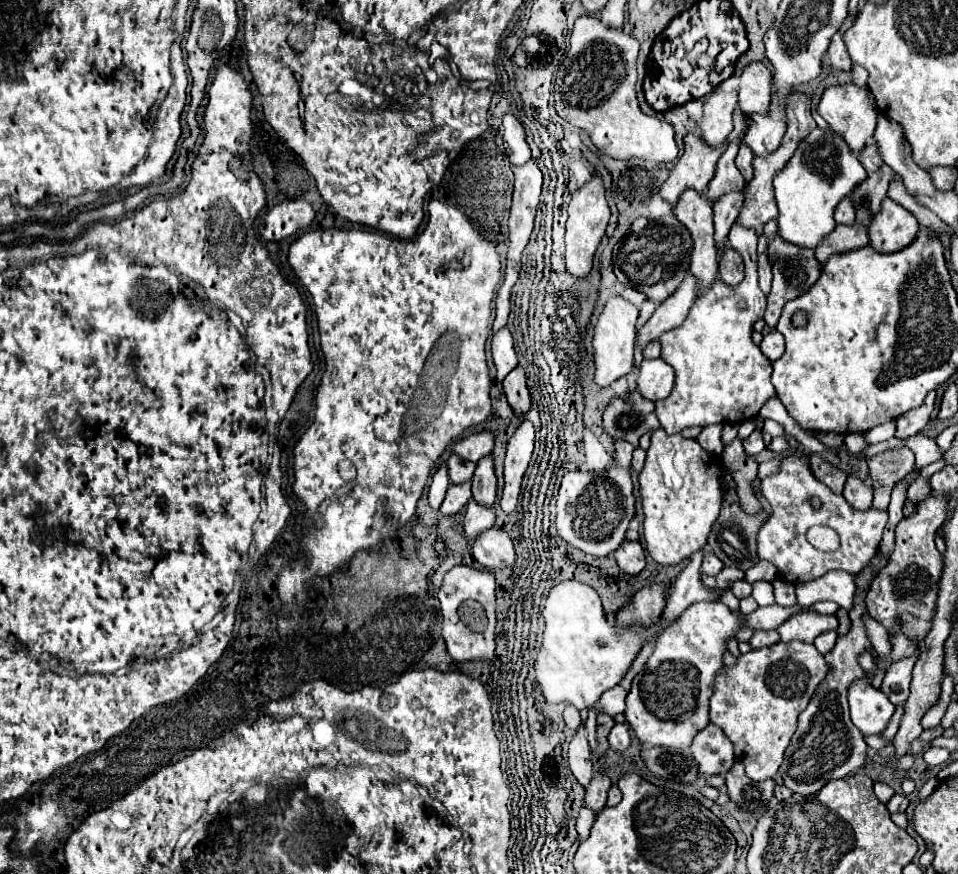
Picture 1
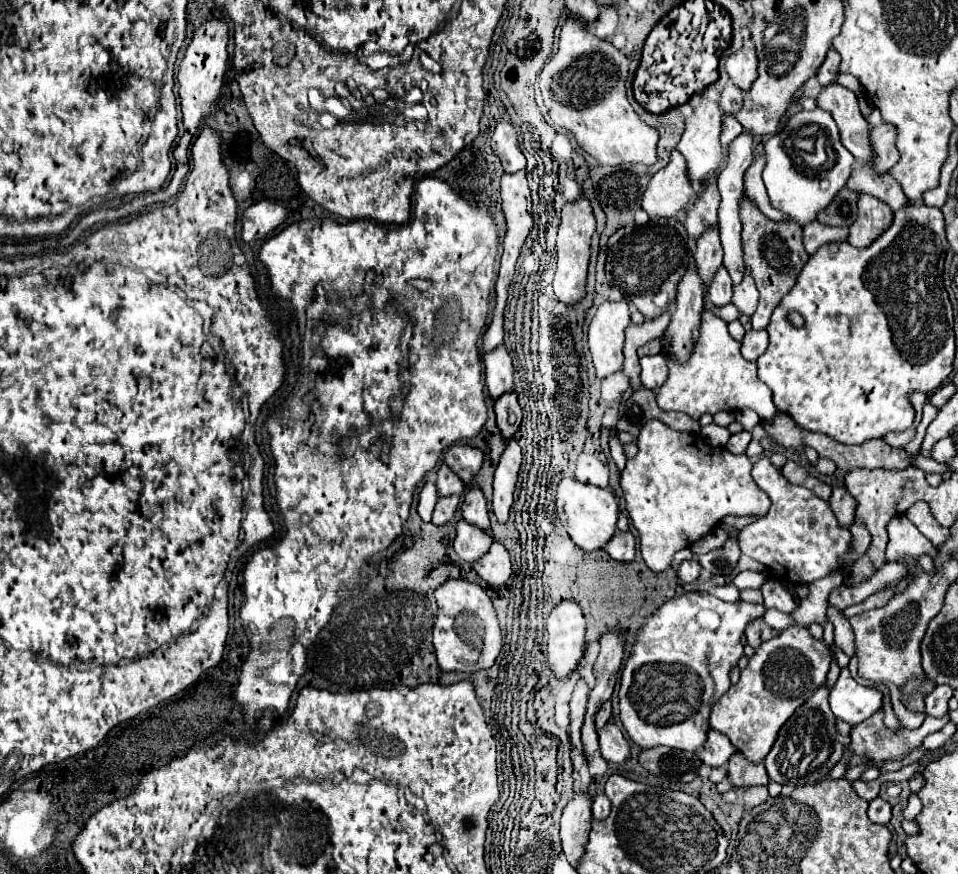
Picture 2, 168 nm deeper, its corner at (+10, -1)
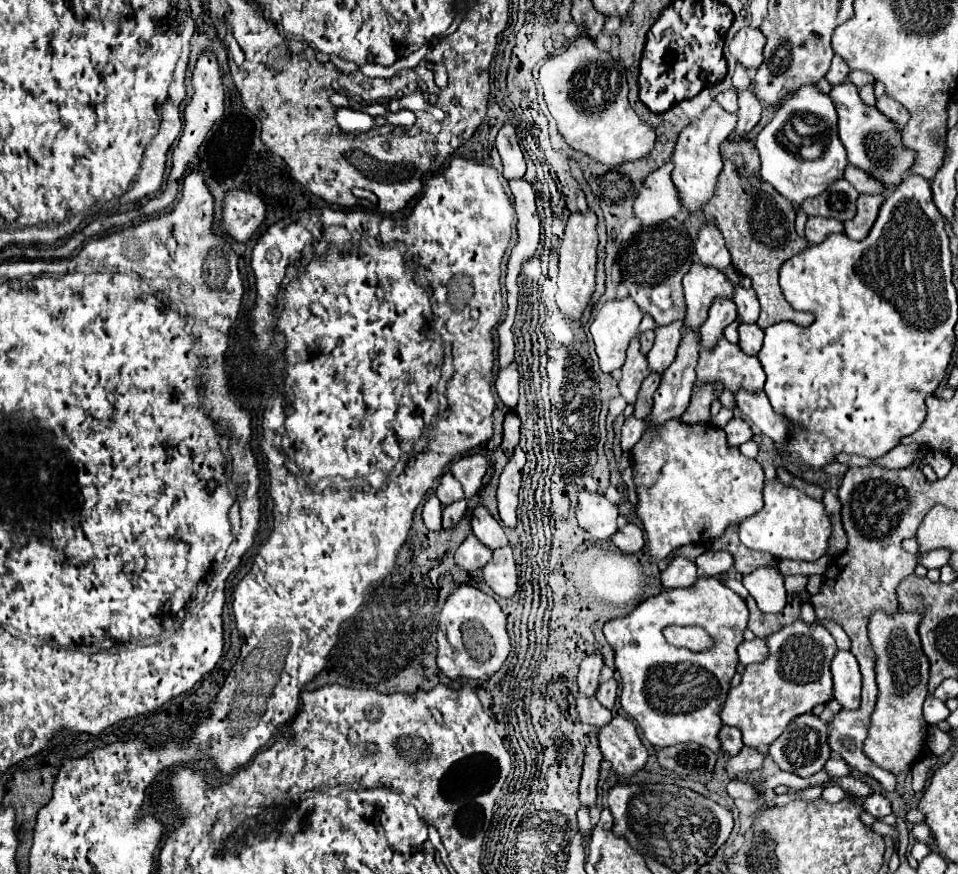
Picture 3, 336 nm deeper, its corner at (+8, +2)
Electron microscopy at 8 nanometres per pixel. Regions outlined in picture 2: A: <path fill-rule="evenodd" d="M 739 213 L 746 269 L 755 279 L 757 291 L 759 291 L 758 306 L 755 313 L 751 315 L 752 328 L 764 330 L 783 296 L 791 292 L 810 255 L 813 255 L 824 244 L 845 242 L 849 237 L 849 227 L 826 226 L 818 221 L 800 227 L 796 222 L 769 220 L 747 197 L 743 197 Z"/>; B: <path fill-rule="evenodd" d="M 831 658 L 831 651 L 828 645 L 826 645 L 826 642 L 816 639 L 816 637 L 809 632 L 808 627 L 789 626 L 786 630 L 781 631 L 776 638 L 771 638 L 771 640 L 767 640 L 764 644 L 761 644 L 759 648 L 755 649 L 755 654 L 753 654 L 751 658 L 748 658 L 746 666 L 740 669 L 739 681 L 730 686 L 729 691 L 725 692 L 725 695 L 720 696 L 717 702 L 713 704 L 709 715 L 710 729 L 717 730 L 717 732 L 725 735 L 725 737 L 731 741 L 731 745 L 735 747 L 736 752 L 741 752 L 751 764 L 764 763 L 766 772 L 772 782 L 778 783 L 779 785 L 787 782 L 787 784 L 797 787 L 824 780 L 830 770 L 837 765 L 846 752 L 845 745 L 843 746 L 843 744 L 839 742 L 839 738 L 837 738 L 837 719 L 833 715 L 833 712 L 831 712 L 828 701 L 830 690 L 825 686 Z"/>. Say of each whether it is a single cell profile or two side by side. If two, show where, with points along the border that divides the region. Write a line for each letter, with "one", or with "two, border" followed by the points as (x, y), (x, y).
A: two, border (802, 227), (802, 244), (810, 254)
B: two, border (824, 685), (822, 684), (782, 724), (775, 741), (763, 760), (764, 762)

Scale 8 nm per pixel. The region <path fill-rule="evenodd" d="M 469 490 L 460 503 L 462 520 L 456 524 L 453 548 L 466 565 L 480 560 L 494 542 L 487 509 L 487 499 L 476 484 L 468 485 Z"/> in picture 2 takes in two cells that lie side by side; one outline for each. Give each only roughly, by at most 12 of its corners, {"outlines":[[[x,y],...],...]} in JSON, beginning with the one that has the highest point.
{"outlines":[[[470,484],[460,503],[463,519],[492,533],[487,499]],[[464,519],[453,548],[466,565],[489,550],[493,535]]]}

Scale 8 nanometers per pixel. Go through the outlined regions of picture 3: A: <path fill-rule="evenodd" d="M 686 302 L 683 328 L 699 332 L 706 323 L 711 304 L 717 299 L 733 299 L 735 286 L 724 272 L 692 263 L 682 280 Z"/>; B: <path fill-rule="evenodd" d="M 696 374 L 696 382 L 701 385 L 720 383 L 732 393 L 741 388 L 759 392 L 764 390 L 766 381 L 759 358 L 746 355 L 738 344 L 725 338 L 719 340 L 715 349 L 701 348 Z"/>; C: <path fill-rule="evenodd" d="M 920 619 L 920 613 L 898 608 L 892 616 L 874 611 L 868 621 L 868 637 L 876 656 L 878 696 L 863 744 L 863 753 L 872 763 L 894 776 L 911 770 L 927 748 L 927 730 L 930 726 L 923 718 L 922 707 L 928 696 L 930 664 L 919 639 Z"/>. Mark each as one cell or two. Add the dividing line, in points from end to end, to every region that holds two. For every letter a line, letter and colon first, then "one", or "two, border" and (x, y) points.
A: one
B: one
C: one

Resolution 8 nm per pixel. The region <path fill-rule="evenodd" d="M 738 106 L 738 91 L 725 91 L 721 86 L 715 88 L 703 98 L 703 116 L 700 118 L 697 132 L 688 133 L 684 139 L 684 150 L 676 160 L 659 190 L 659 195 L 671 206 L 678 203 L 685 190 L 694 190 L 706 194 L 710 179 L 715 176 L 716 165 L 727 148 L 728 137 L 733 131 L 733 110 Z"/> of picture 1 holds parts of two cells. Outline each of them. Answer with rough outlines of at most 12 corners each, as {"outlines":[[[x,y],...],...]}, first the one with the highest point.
{"outlines":[[[738,91],[703,98],[697,134],[708,147],[729,142]],[[697,132],[658,192],[671,206],[685,190],[706,194],[727,143],[708,147]]]}

